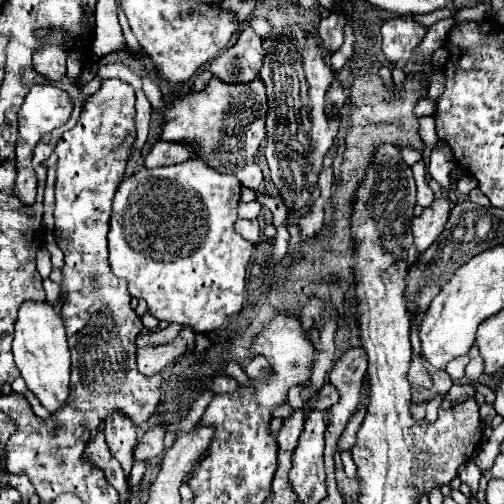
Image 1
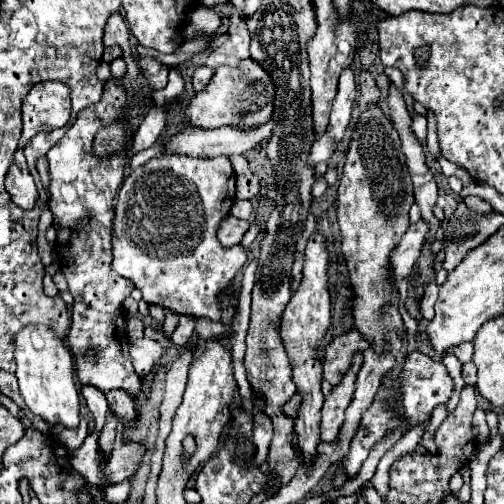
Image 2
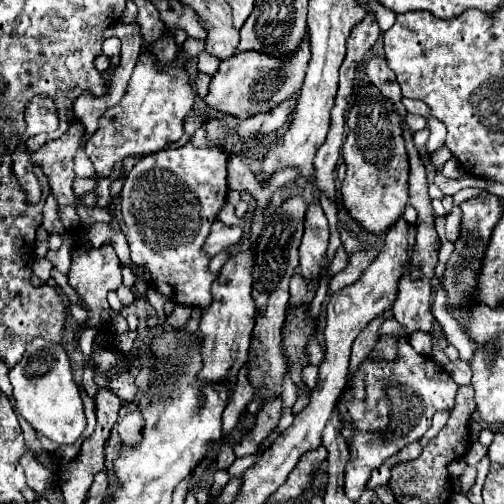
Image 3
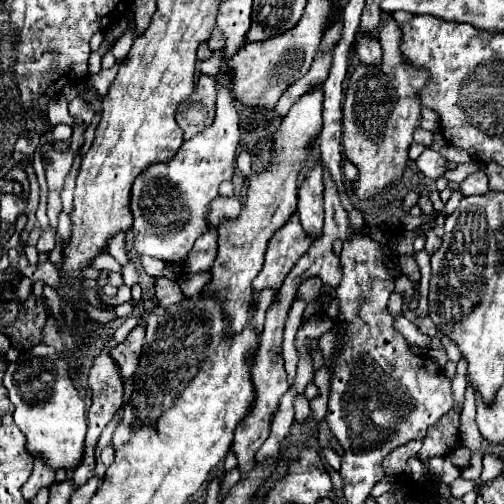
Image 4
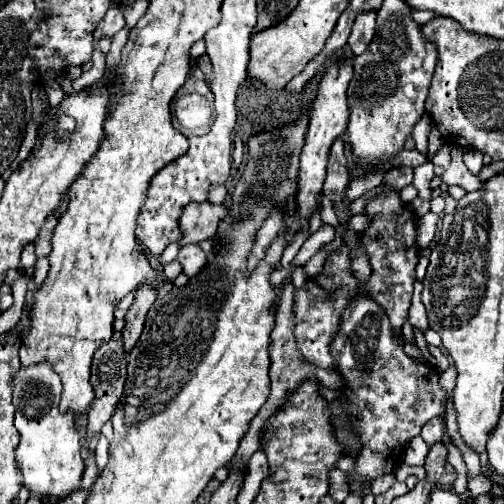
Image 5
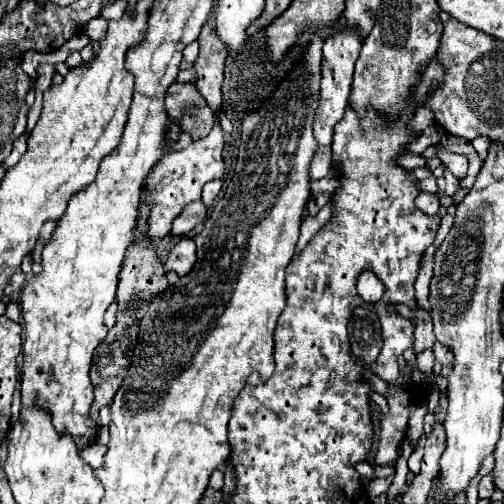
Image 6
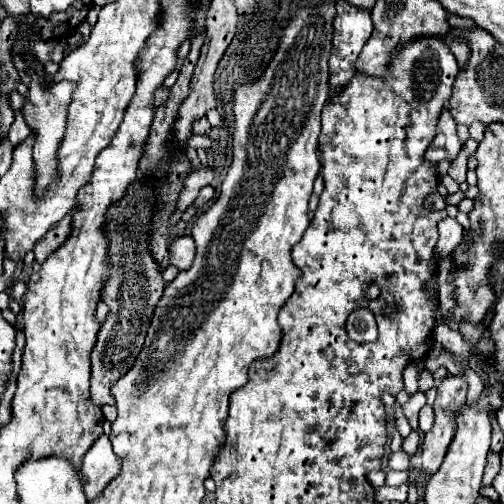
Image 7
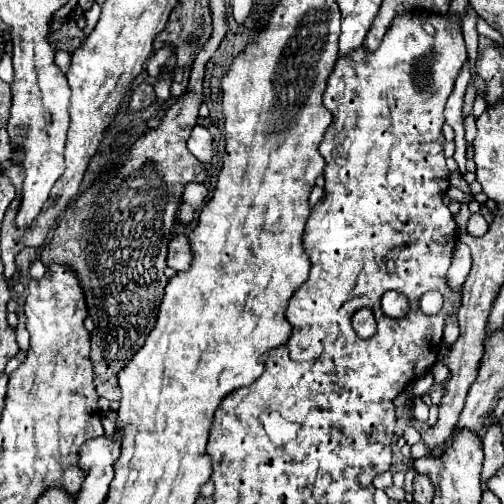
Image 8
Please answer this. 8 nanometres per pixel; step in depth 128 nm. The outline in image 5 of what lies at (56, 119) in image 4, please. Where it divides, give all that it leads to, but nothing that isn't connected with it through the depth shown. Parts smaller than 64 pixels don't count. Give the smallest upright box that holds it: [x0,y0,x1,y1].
[72,49,105,92]

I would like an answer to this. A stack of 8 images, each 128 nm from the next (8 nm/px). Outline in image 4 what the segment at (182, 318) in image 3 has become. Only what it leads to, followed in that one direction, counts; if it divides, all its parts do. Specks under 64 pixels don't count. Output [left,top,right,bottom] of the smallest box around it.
[156,278,184,306]

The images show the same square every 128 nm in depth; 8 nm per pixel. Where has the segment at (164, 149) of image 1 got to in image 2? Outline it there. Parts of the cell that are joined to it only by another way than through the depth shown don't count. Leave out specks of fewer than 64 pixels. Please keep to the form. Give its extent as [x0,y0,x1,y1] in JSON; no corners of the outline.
[164,120,274,158]

